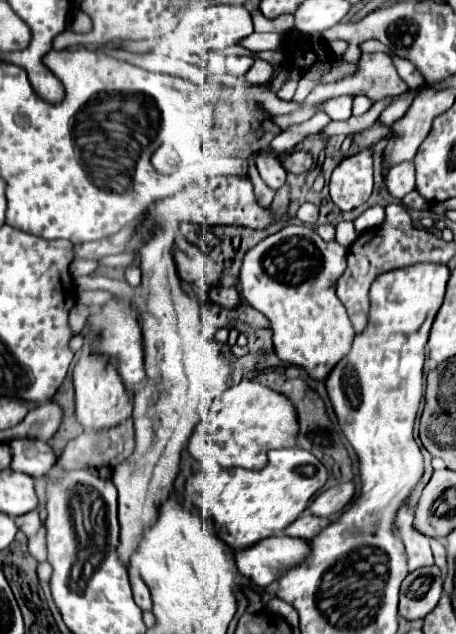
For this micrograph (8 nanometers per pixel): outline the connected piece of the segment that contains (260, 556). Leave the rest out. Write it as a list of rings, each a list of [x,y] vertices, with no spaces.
[[[277,535],[235,553],[237,571],[257,587],[269,587],[287,567],[301,563],[309,553],[309,541]]]

